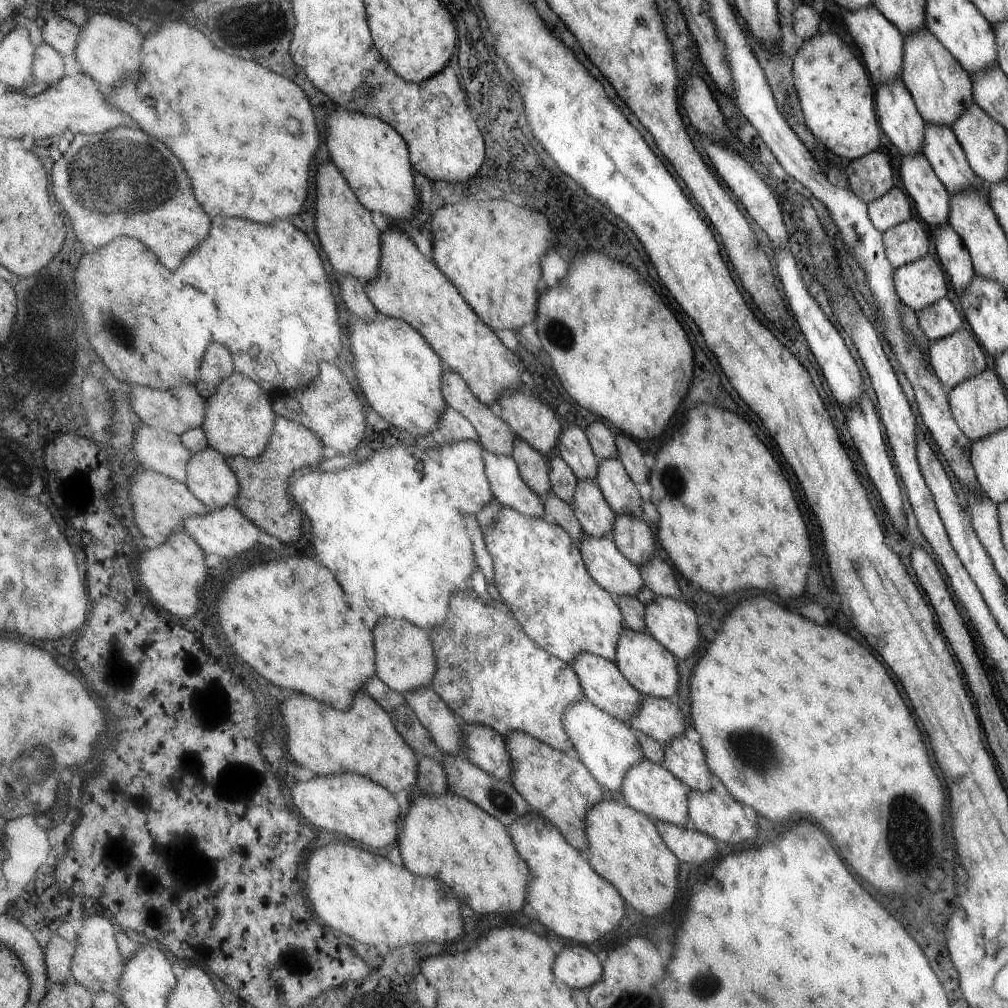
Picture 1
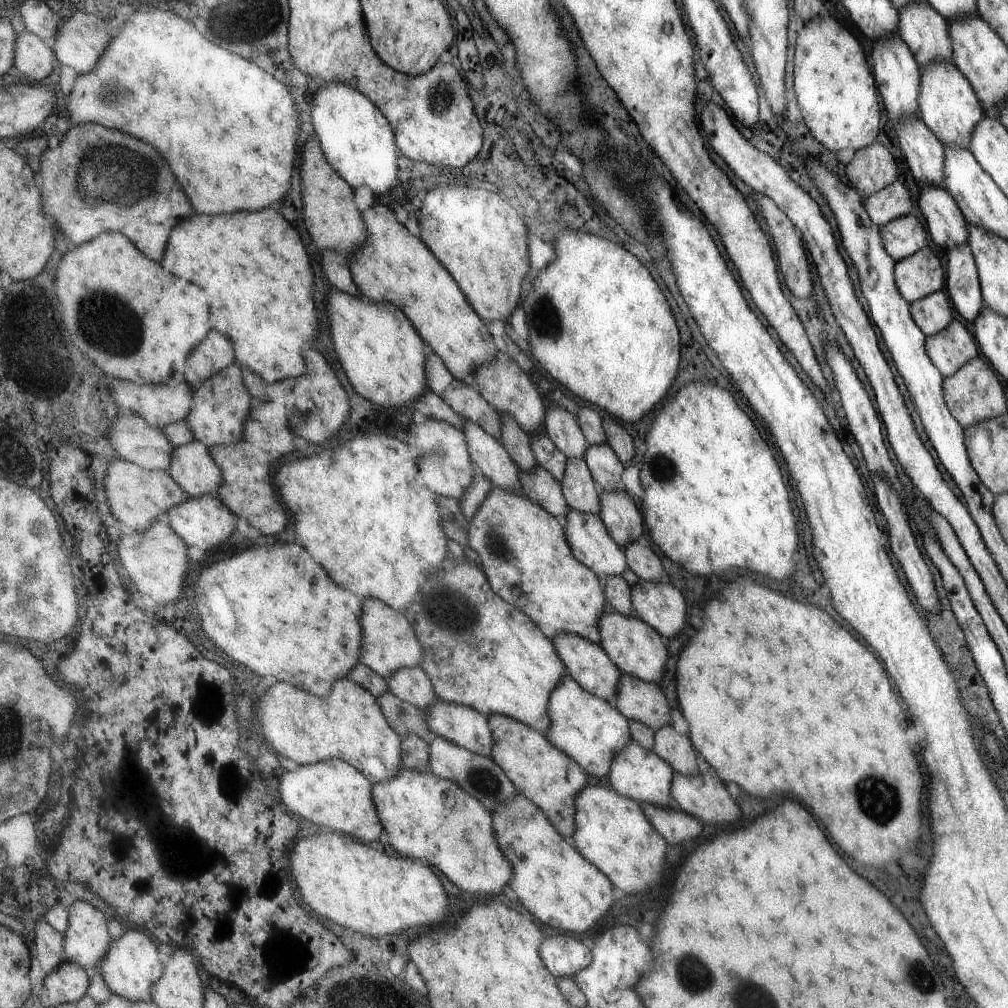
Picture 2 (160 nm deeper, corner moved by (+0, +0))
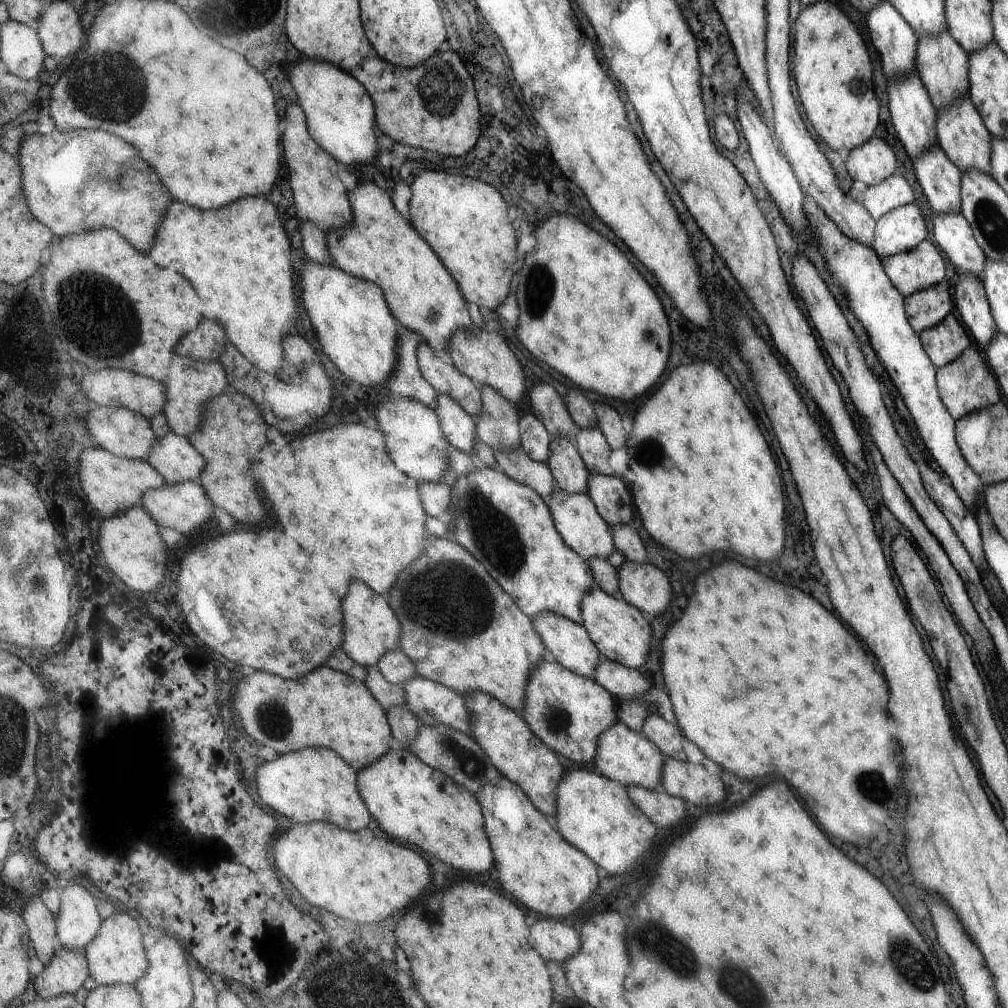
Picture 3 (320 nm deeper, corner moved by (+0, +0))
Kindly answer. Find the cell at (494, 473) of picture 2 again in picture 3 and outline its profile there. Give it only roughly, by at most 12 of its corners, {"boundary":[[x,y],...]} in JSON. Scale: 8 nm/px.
{"boundary":[[448,394],[431,410],[453,448],[471,453],[476,422]]}

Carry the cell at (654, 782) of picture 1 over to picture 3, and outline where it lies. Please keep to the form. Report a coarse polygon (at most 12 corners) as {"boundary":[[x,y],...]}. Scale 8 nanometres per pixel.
{"boundary":[[618,721],[591,767],[625,787],[660,789],[655,743]]}

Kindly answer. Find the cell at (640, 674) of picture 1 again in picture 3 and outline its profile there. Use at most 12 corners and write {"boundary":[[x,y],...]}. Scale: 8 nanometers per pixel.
{"boundary":[[599,587],[582,596],[583,628],[601,657],[644,663],[649,622]]}

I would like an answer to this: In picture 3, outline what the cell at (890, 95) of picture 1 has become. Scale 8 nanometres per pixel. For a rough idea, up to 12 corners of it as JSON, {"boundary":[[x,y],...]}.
{"boundary":[[937,146],[912,162],[933,213],[961,212],[961,170]]}

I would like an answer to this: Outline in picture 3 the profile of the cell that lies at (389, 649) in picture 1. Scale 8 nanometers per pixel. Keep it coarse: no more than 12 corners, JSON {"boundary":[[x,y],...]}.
{"boundary":[[353,580],[343,600],[345,652],[364,667],[398,648],[381,594]]}

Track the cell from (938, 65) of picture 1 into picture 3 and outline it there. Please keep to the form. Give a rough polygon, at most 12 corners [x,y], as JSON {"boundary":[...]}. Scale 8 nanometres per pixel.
{"boundary":[[969,98],[936,109],[937,146],[991,176],[992,136]]}

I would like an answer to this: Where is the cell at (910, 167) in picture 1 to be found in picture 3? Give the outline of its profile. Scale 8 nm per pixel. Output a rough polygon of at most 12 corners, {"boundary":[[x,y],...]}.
{"boundary":[[933,213],[931,236],[956,272],[982,280],[986,255],[959,213]]}

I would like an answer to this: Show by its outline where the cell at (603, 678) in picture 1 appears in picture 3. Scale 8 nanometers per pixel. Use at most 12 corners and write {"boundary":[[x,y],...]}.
{"boundary":[[551,611],[530,621],[550,659],[592,679],[601,654],[583,625]]}

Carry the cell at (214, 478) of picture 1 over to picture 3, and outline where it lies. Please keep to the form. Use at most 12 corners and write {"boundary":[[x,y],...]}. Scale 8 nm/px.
{"boundary":[[173,430],[154,440],[147,461],[168,484],[199,480],[207,464]]}

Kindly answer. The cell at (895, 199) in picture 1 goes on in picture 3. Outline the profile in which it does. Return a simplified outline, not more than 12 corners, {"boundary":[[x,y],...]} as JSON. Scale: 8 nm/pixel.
{"boundary":[[900,175],[868,186],[862,205],[877,221],[915,196]]}

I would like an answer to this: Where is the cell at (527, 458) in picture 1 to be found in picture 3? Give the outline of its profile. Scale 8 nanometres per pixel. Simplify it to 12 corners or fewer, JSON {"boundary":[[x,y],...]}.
{"boundary":[[478,385],[476,438],[493,450],[520,446],[519,409]]}

